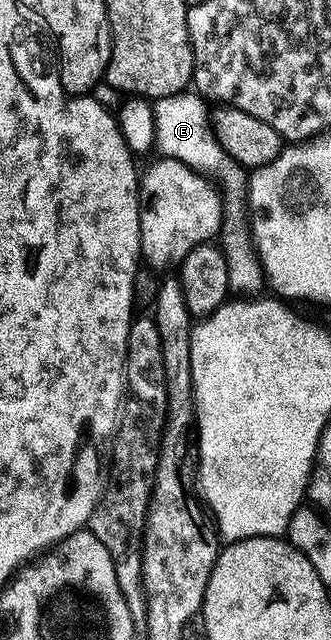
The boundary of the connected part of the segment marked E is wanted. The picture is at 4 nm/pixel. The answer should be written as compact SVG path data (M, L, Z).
M183 93L153 100L153 146L156 151L158 149L159 156L180 161L207 177L219 175L222 178L220 191L224 196L224 218L220 228L220 250L226 259L230 291L243 291L246 294L243 296L254 297L259 294L257 291L261 289L262 283L264 287L264 268L248 226L248 211L244 206L248 195L248 179L243 168L230 158L221 141L214 135L212 115L209 110L206 112L206 107L208 108L207 100L197 93Z

